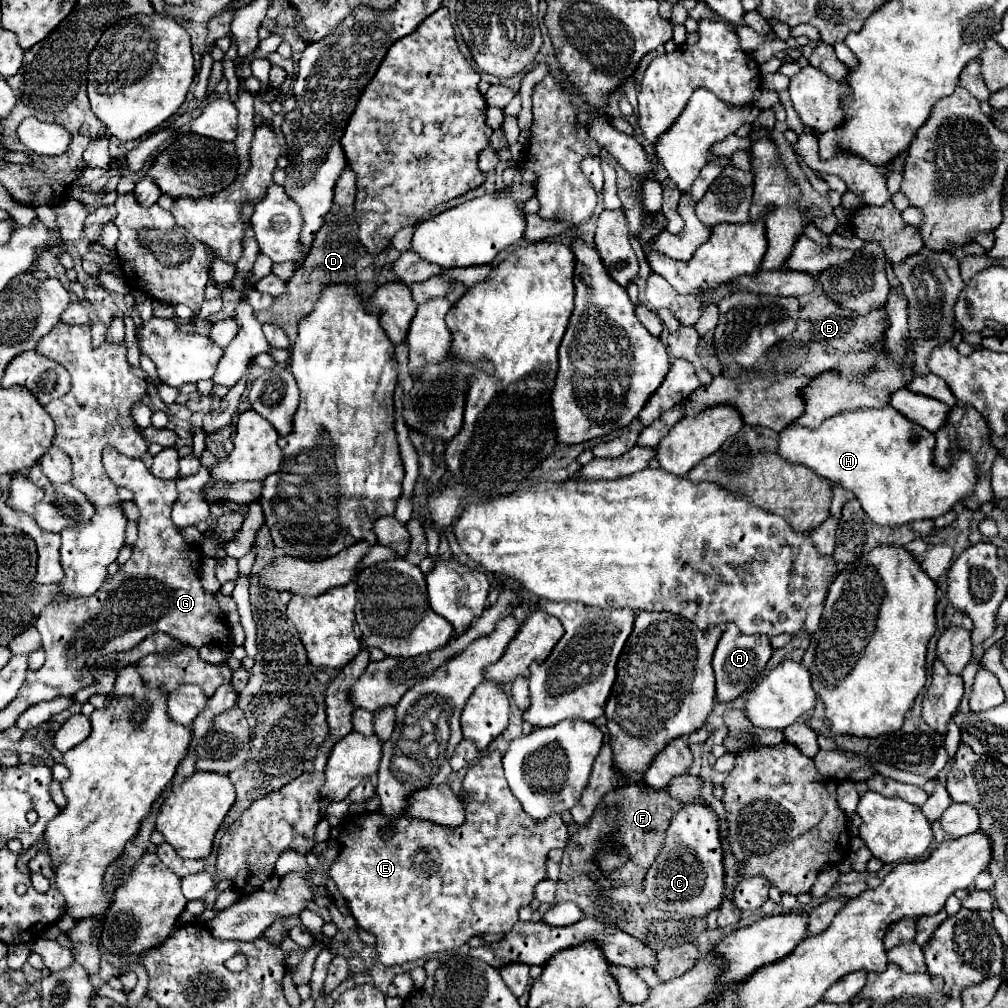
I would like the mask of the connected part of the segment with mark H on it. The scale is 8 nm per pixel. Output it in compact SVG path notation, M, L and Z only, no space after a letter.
M860 408L854 412L840 412L820 424L816 430L802 426L788 426L780 432L778 454L792 464L804 464L816 474L830 482L840 482L844 488L854 492L864 512L882 526L900 526L912 520L944 516L972 494L978 478L976 458L970 452L952 452L952 464L948 468L936 468L934 464L934 434L918 424L906 420L898 410L884 408Z

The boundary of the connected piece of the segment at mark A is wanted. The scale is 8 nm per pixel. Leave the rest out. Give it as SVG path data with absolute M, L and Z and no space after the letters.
M726 624L726 630L718 642L718 648L714 652L714 660L712 660L712 668L716 672L716 698L718 702L726 704L730 700L736 700L738 696L742 696L750 682L754 682L758 678L758 672L762 672L762 668L766 666L766 662L772 656L772 648L766 636L746 636L742 634L736 624Z

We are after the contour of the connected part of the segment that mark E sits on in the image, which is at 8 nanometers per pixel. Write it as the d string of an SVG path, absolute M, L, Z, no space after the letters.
M490 752L472 764L464 776L462 788L468 792L464 800L466 822L458 828L402 816L394 822L394 836L380 840L378 828L386 822L376 812L364 812L354 818L346 816L340 824L348 832L340 842L342 854L330 870L330 878L346 898L356 924L376 936L378 958L384 966L420 958L426 960L438 952L464 946L472 936L504 934L512 930L518 920L518 910L530 904L536 882L546 878L544 864L548 852L552 848L564 848L568 840L568 828L560 816L550 816L544 822L534 822L526 816L504 780L500 752Z

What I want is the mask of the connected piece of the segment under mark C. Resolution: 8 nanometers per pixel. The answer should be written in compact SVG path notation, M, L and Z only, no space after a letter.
M686 804L674 814L664 846L644 880L644 892L658 908L702 918L720 906L724 896L724 868L718 826L718 814L702 804Z

